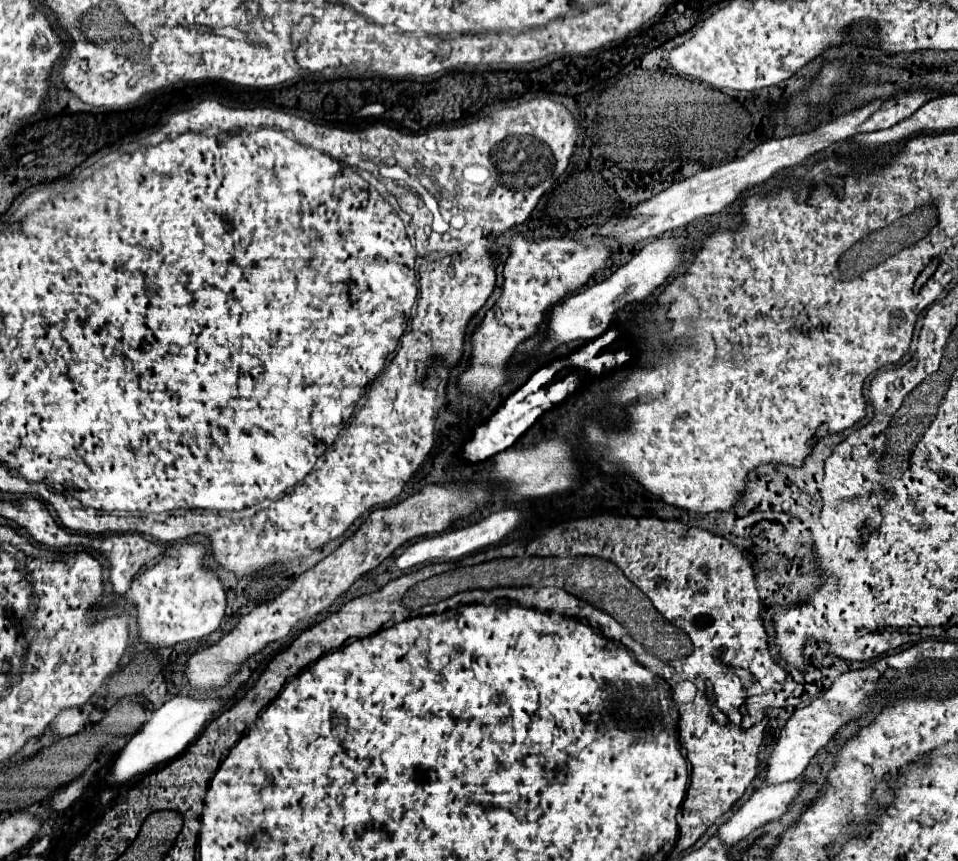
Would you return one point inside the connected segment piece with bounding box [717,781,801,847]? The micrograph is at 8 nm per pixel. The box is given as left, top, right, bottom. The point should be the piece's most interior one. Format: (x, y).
(766, 804)

